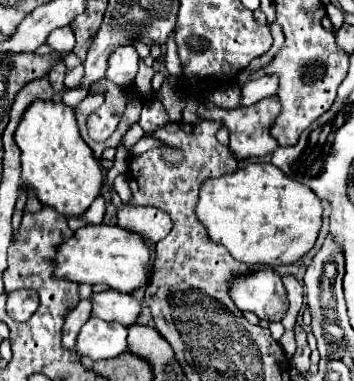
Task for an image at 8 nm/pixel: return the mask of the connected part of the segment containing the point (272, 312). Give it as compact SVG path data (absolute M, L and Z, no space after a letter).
M273 269L235 277L231 281L231 299L241 311L251 311L269 323L281 321L289 309L281 275Z

